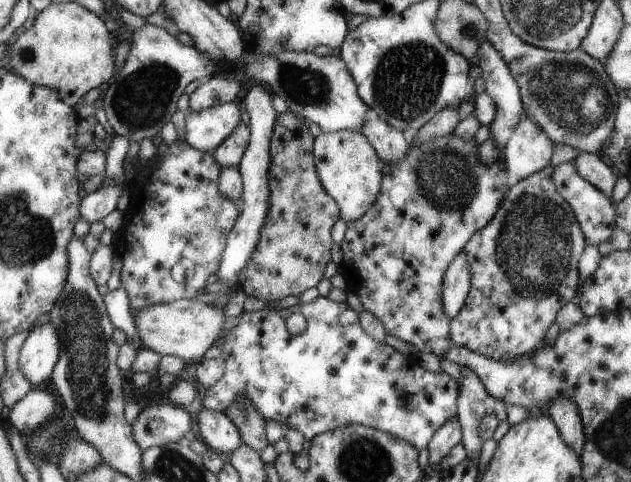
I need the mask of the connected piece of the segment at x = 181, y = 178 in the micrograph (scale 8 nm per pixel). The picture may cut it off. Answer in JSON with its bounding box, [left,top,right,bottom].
[114,141,239,316]

